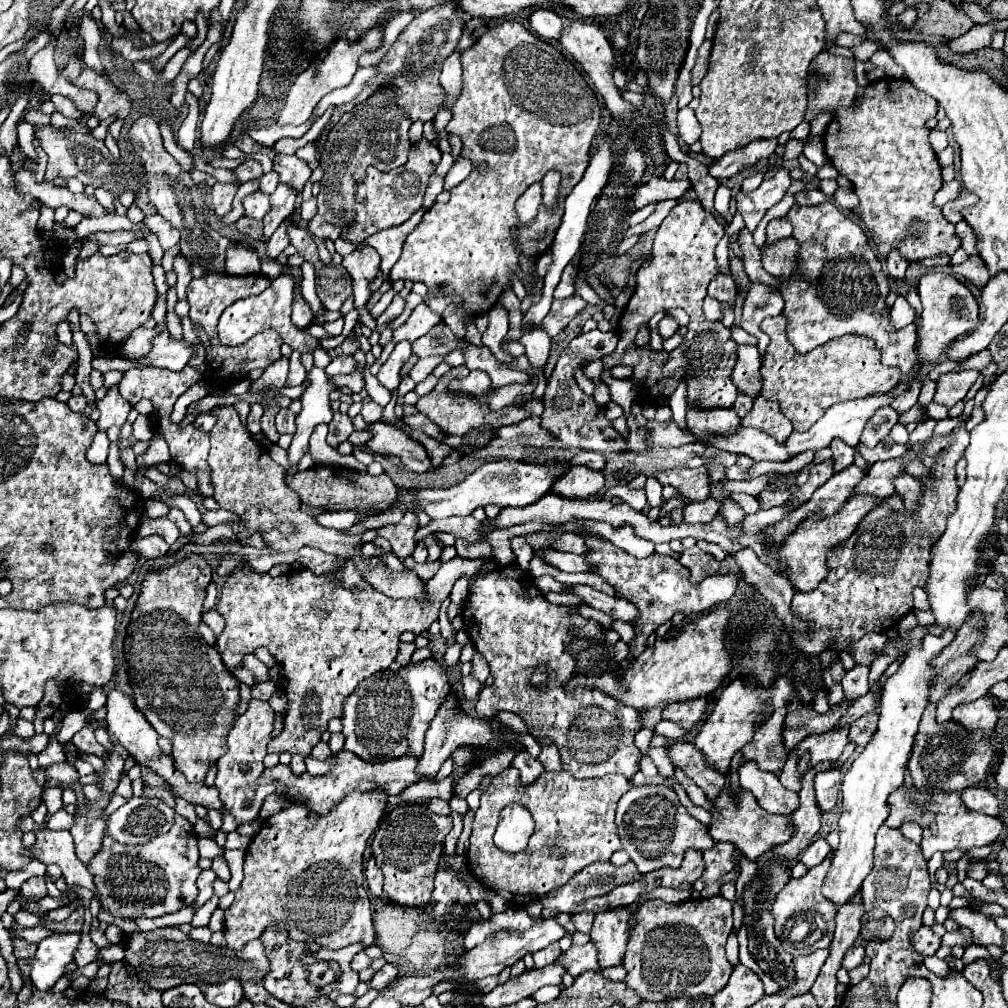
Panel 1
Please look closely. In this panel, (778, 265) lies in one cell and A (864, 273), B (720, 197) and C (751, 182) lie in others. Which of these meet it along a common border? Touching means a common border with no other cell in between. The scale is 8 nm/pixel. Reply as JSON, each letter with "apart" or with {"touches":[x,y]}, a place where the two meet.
{"A":{"touches":[795,259]},"B":"apart","C":"apart"}

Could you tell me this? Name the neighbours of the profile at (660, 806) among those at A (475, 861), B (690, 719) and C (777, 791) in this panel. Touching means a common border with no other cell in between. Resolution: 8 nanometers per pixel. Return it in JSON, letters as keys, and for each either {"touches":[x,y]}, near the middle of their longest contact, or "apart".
{"A":{"touches":[615,817]},"B":"apart","C":"apart"}

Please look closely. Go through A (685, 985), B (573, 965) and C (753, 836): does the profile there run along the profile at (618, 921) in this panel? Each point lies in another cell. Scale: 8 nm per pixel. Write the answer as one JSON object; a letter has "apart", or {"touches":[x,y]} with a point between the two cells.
{"A":{"touches":[624,951]},"B":{"touches":[597,953]},"C":"apart"}

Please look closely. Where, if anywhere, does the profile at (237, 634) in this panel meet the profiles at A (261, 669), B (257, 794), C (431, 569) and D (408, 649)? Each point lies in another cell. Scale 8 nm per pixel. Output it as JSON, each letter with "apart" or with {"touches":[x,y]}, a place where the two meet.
{"A":{"touches":[244,657]},"B":{"touches":[267,745]},"C":{"touches":[435,574]},"D":{"touches":[397,650]}}

